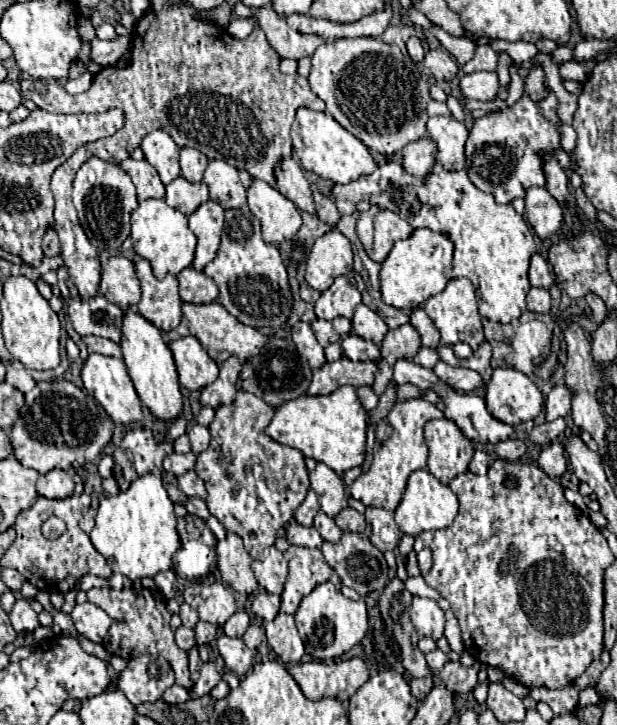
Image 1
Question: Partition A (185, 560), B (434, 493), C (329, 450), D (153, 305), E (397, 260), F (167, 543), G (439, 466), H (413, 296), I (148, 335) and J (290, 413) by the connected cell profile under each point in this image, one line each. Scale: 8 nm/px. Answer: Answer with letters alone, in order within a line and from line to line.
A
B
C J
D
E H
F
G
I

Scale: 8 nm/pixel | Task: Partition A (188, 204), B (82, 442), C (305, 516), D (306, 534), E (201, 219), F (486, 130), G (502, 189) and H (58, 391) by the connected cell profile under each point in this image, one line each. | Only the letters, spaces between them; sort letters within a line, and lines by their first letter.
A
B H
C
D
E
F G

